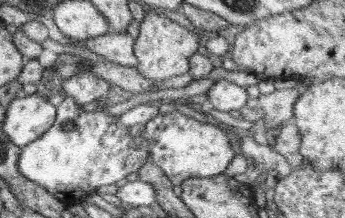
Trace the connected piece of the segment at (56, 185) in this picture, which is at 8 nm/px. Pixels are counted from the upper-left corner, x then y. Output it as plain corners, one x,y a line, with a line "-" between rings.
66,96
57,106
54,124
40,138
21,147
18,172
49,194
84,199
101,186
116,185
140,170
149,152
130,135
129,128
118,122
118,115
104,111
109,102
107,97
102,98
97,108
87,112

